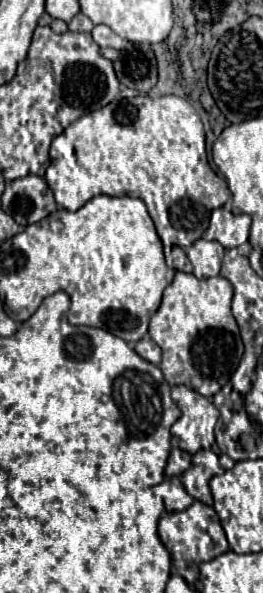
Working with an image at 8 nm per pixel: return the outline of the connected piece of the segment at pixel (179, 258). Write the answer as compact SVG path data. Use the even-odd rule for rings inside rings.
M174 248L172 250L172 256L174 256L174 268L176 270L182 270L182 272L192 272L192 264L188 262L188 256L182 248Z

